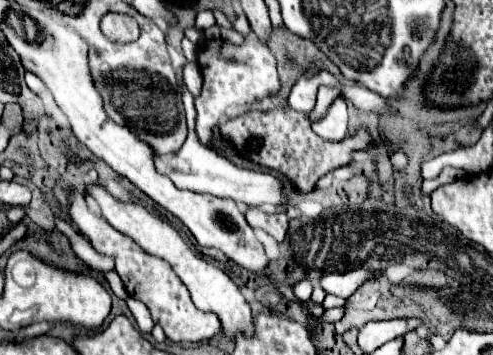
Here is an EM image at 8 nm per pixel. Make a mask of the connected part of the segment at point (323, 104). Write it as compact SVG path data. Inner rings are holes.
M319 87L319 93L317 93L317 105L315 105L315 109L313 109L313 113L311 113L311 121L315 121L317 117L321 117L327 109L329 109L329 105L331 105L331 101L335 99L335 97L339 97L339 93L341 93L341 89L339 87Z

